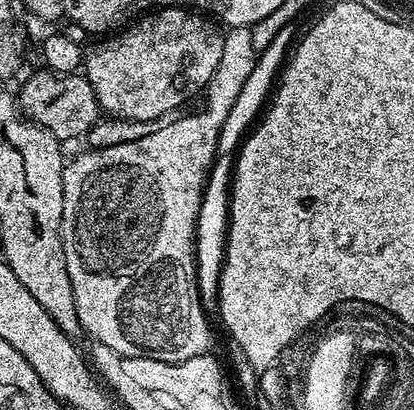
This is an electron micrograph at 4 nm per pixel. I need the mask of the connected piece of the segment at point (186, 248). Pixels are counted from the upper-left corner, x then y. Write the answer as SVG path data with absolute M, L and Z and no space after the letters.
M251 27L228 28L224 32L222 58L218 61L218 70L214 70L214 74L208 79L206 91L203 93L204 105L197 112L192 112L189 116L180 116L169 124L161 123L156 126L161 128L156 128L137 140L124 140L121 144L108 144L105 148L92 148L89 152L80 152L73 160L71 157L65 163L60 233L66 254L66 270L74 286L74 306L78 310L81 329L85 333L89 332L95 343L110 346L119 356L145 356L177 364L186 358L203 356L209 351L208 343L212 340L211 334L208 333L209 317L200 305L200 291L196 285L196 219L200 213L200 198L204 195L210 162L216 159L216 138L220 135L226 114L230 114L230 106L238 98L238 90L246 82L246 78L250 78L250 70L254 70L257 55Z

